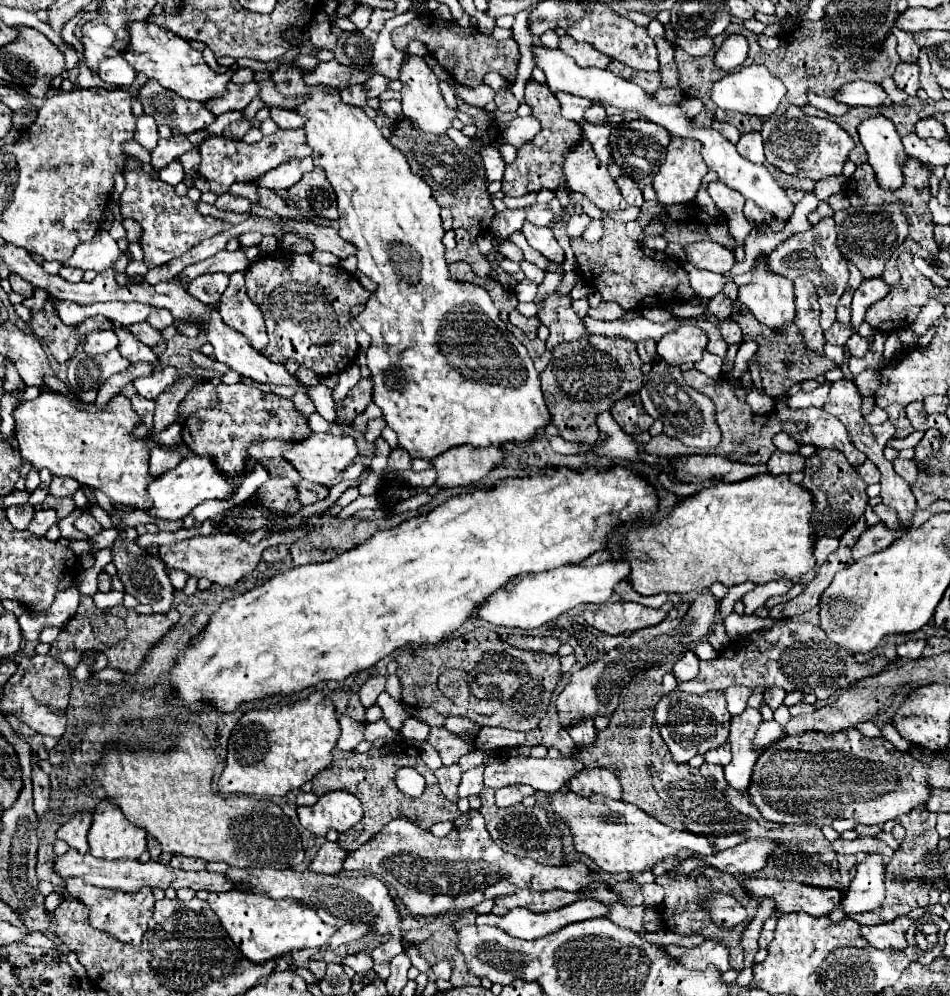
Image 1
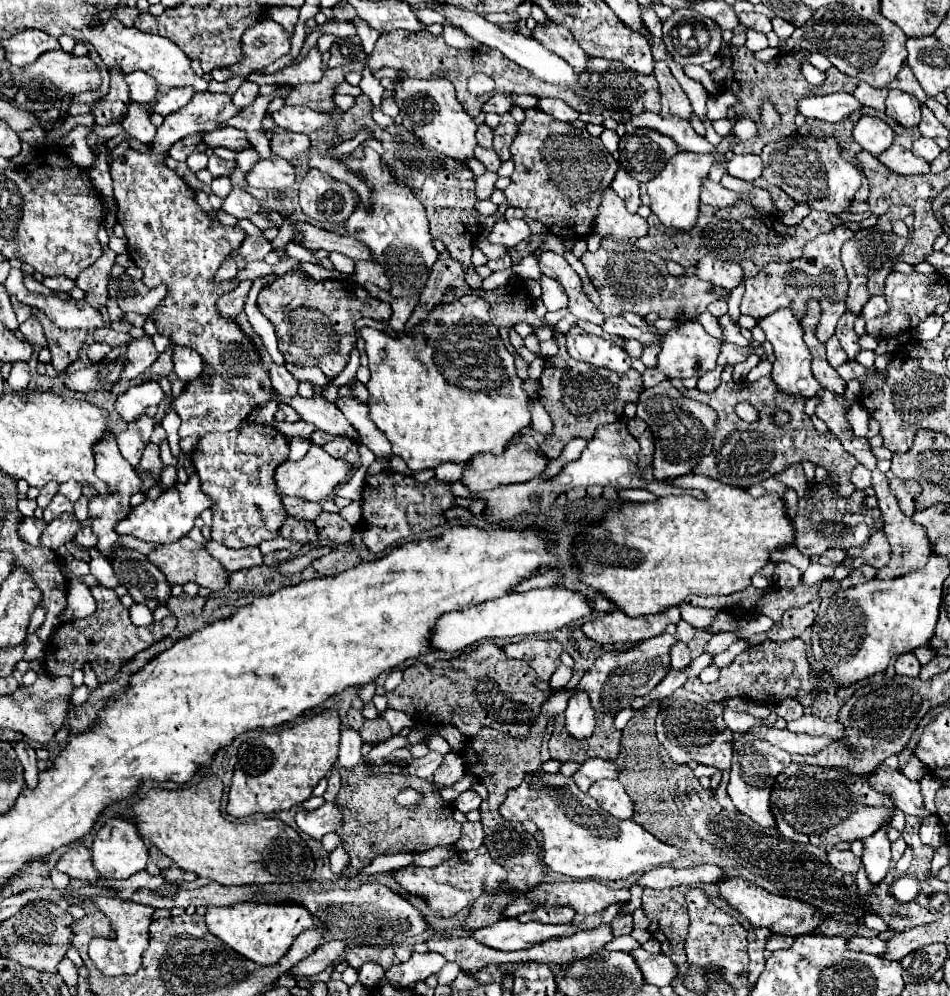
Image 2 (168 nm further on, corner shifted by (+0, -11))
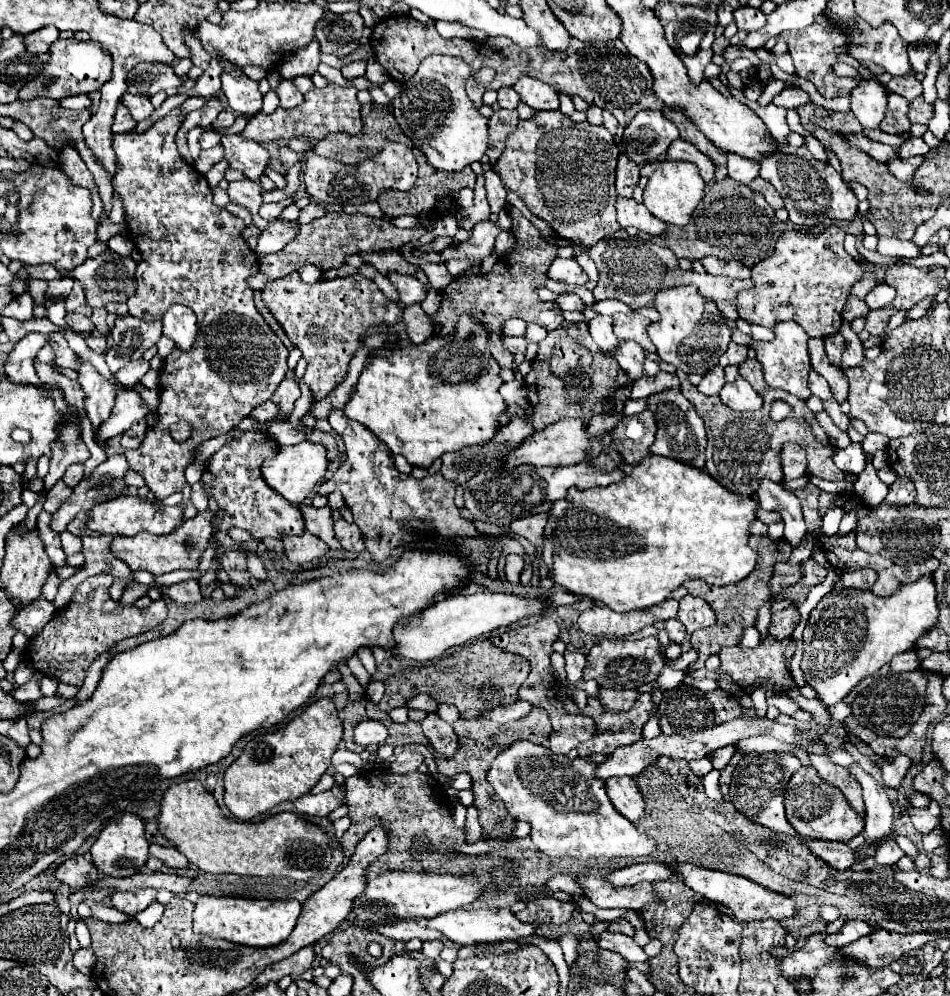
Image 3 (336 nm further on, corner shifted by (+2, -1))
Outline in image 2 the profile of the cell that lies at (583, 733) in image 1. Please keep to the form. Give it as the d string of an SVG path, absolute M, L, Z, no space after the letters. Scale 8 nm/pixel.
M585 691L573 693L569 697L567 709L565 709L565 729L575 737L575 739L587 739L591 737L595 729L595 711L589 703L589 695Z

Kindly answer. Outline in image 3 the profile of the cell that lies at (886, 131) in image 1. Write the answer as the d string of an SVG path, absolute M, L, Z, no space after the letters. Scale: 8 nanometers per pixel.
M865 79L851 91L851 113L867 129L879 129L887 107L887 95L875 79Z

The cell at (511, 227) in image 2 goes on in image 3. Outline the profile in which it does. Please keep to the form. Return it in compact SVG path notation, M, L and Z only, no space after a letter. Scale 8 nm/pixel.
M491 219L479 221L473 227L471 237L465 243L461 243L457 249L443 249L441 259L443 261L449 261L449 259L471 259L471 261L485 259L493 251L493 241L499 233L503 233L503 229L499 227L497 221L491 221Z

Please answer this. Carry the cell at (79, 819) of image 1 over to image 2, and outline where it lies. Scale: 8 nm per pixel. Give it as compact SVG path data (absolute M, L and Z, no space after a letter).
M79 845L79 849L71 849L67 851L59 863L55 865L57 871L67 873L71 879L81 879L81 881L97 881L99 875L91 863L91 853L89 849L85 849L83 845Z

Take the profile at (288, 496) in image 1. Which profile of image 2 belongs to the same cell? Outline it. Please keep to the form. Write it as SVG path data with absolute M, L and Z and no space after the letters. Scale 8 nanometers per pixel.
M287 517L279 535L283 539L297 541L297 543L303 543L303 545L317 545L319 543L319 535L317 535L315 525L307 523L307 521L297 521L293 517Z

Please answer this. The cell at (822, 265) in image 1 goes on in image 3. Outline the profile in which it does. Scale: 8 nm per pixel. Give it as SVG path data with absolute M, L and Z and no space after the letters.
M837 225L823 233L785 231L775 253L751 267L753 289L737 295L737 313L747 323L773 327L775 321L797 321L809 337L829 337L841 327L841 311L853 283L863 277L855 259L843 249L845 231Z

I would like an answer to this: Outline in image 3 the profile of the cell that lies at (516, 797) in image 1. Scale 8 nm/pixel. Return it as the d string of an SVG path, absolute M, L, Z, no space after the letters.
M517 741L503 753L495 757L491 769L487 773L487 781L493 785L495 793L505 803L507 811L517 821L531 823L531 839L535 847L551 859L577 859L585 863L593 861L611 861L621 857L645 857L655 851L655 839L625 819L609 801L605 793L605 785L601 779L591 777L595 771L595 763L587 763L585 759L569 759L565 755L555 755L551 749L543 745L535 745L529 741Z

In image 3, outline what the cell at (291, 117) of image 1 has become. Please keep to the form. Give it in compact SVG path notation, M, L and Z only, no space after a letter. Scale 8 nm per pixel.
M287 79L279 83L277 97L279 97L279 107L283 107L283 109L293 109L293 107L297 107L297 105L303 103L303 95Z

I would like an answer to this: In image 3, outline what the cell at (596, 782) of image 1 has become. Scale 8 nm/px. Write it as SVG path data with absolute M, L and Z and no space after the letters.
M609 777L609 779L605 779L605 787L607 787L607 795L609 795L613 807L623 817L627 817L633 823L639 817L643 817L643 811L645 811L643 797L631 777Z

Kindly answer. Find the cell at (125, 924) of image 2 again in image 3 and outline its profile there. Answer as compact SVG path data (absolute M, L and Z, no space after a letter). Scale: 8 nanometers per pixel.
M139 889L139 893L127 893L127 891L119 893L119 891L115 891L111 895L111 905L133 919L139 911L143 911L149 903L155 901L155 895L157 895L155 889Z

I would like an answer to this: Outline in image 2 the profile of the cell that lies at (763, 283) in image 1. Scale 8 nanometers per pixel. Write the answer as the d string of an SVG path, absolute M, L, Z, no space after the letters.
M779 309L773 315L759 319L759 327L765 331L767 339L771 341L771 345L775 349L777 359L773 363L771 379L777 385L777 389L787 395L801 395L805 399L813 397L821 389L821 385L817 383L817 379L813 379L811 355L809 355L809 349L805 347L805 341L803 341L803 329L801 329L799 321L793 317L793 313L789 309Z

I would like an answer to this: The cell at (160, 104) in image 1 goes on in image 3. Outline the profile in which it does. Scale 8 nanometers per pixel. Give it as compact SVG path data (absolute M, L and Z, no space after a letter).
M329 83L325 89L311 89L305 95L305 101L295 109L277 109L273 115L257 113L249 119L247 127L239 133L243 139L251 139L257 143L269 143L269 141L281 141L291 137L309 137L313 141L323 139L331 131L347 131L357 133L361 129L359 109L357 103L357 89L353 87L339 87L335 83Z

